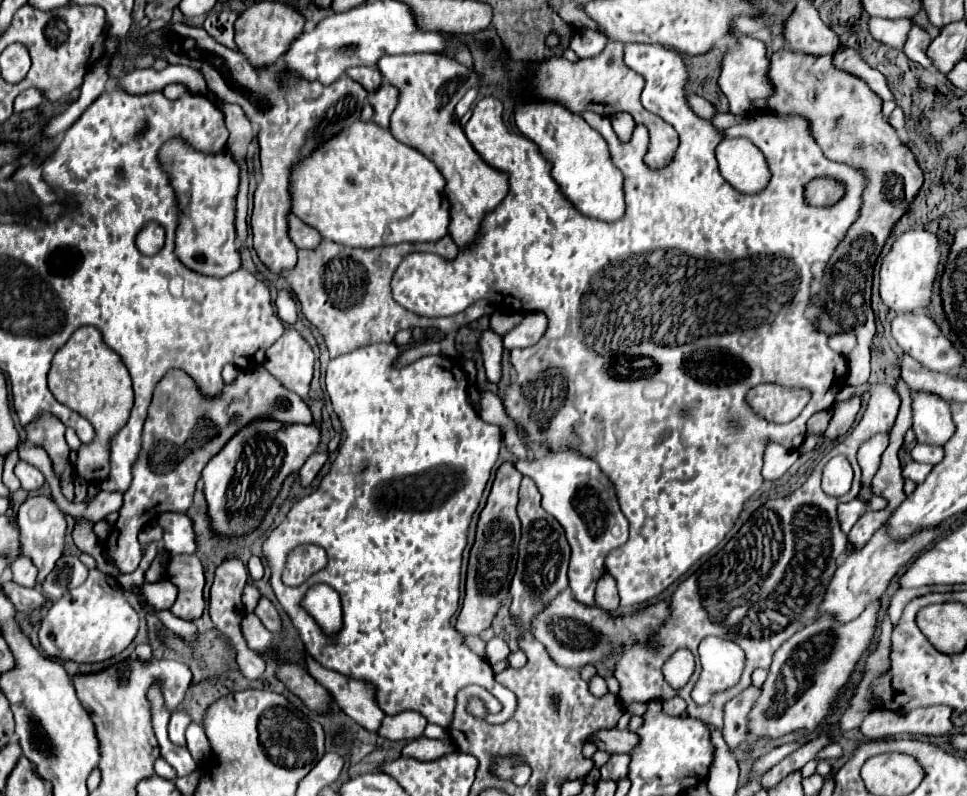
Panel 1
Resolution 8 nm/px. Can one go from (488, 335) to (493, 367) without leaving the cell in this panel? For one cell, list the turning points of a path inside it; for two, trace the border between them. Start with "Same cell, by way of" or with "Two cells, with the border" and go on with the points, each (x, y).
Same cell, by way of (496, 353)

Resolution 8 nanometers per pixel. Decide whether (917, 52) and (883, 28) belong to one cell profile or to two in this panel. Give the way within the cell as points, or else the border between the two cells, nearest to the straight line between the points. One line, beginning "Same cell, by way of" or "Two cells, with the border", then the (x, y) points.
Two cells, with the border (903, 50), (904, 45), (907, 43), (908, 35), (911, 32), (912, 25), (914, 24)

